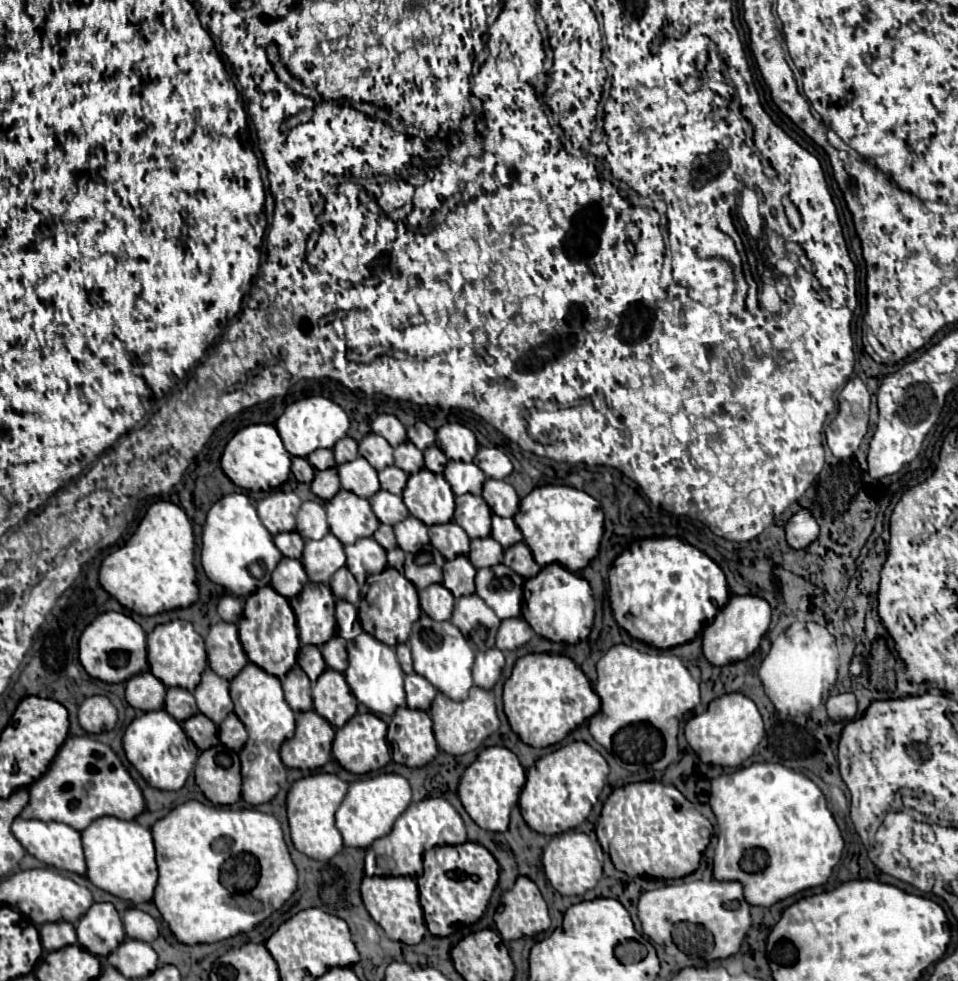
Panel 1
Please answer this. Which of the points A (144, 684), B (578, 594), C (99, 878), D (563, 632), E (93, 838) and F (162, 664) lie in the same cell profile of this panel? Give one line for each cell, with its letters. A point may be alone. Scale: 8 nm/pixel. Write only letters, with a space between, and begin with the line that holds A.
A
B D
C E
F

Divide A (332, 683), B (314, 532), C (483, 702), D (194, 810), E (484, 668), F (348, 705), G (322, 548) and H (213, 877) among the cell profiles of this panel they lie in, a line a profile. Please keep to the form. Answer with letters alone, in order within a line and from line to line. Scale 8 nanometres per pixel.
A F
B
C
D H
E
G

